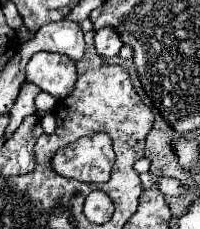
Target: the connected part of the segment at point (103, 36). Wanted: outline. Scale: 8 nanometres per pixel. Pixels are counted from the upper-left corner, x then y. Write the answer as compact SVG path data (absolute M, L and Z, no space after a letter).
M106 28L106 30L96 32L96 36L94 36L94 48L96 48L98 56L102 56L102 58L114 58L120 52L122 42L120 42L118 34L114 34L114 30Z

